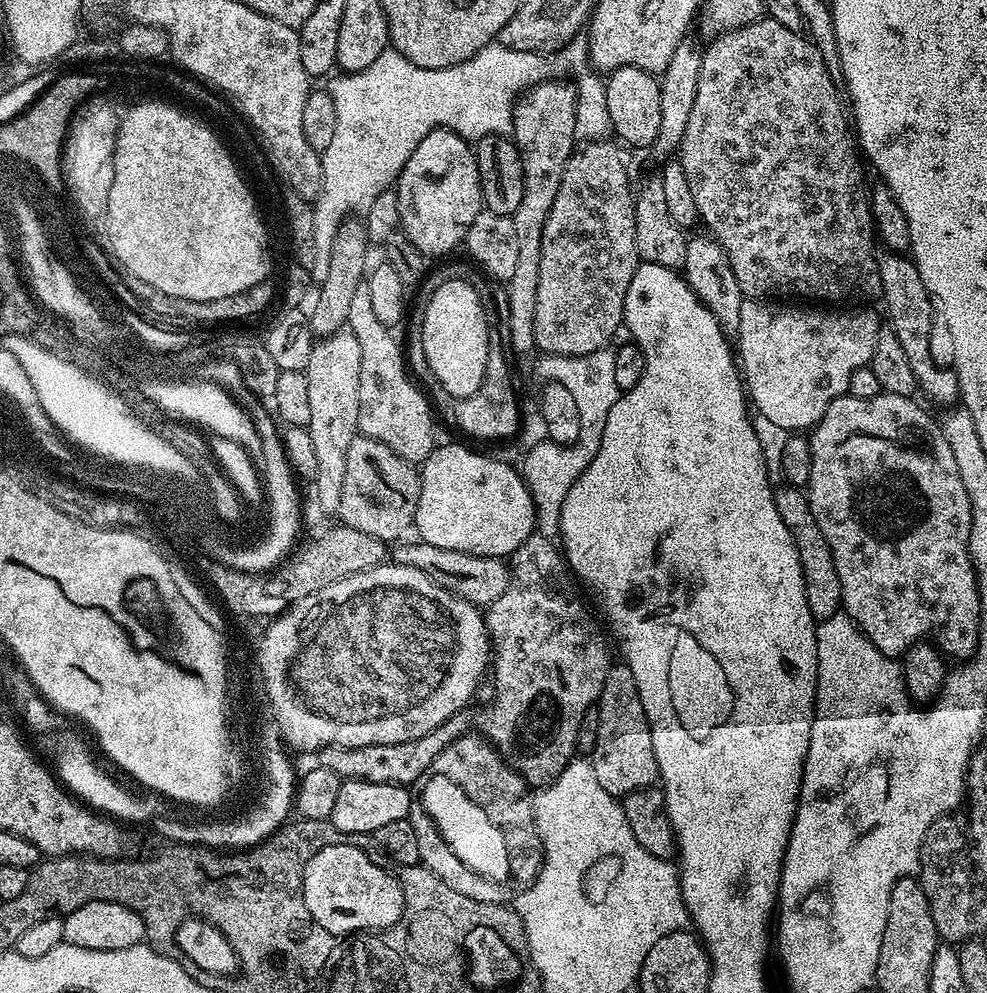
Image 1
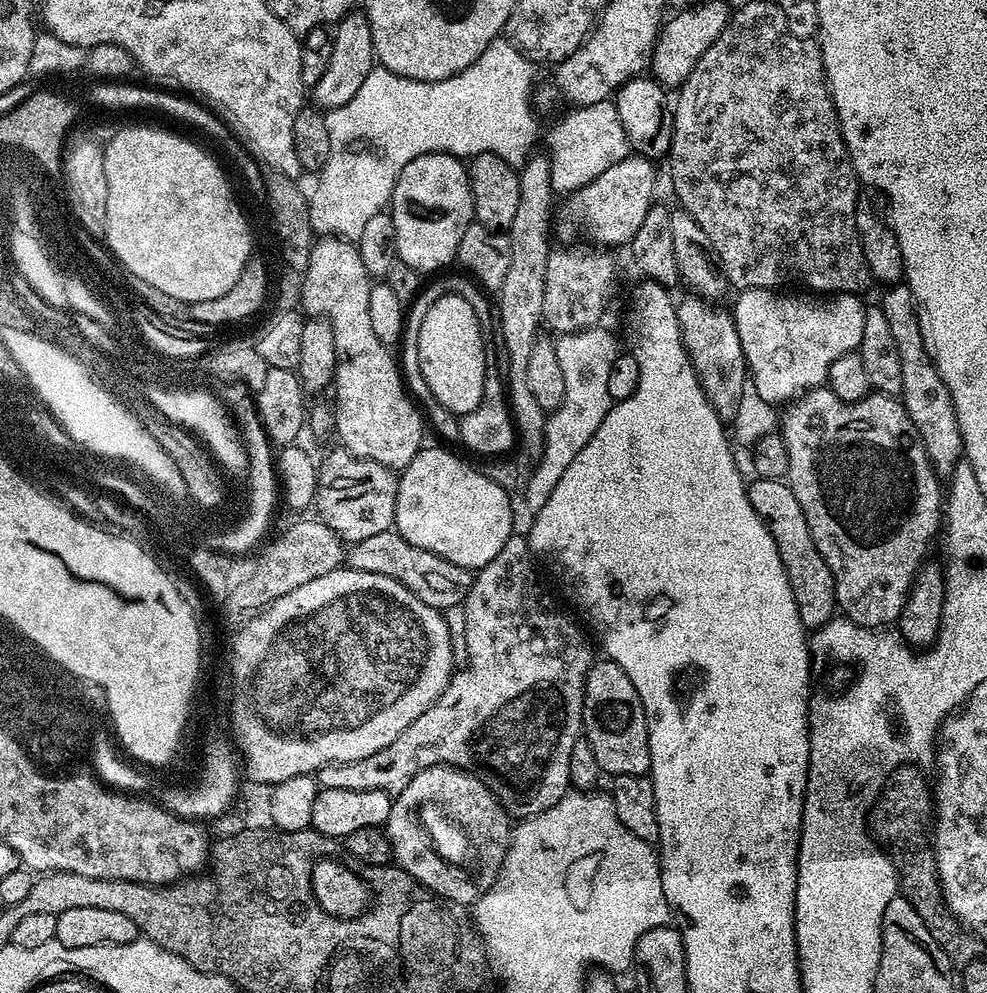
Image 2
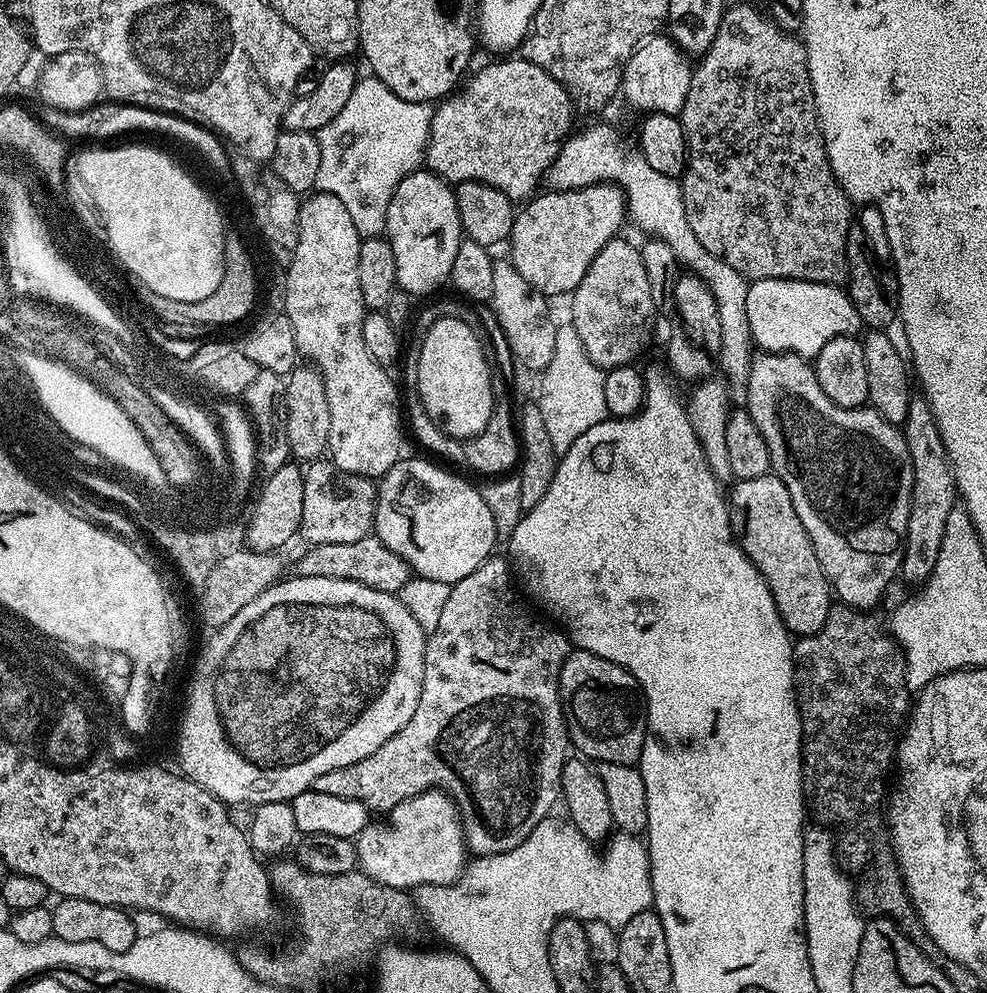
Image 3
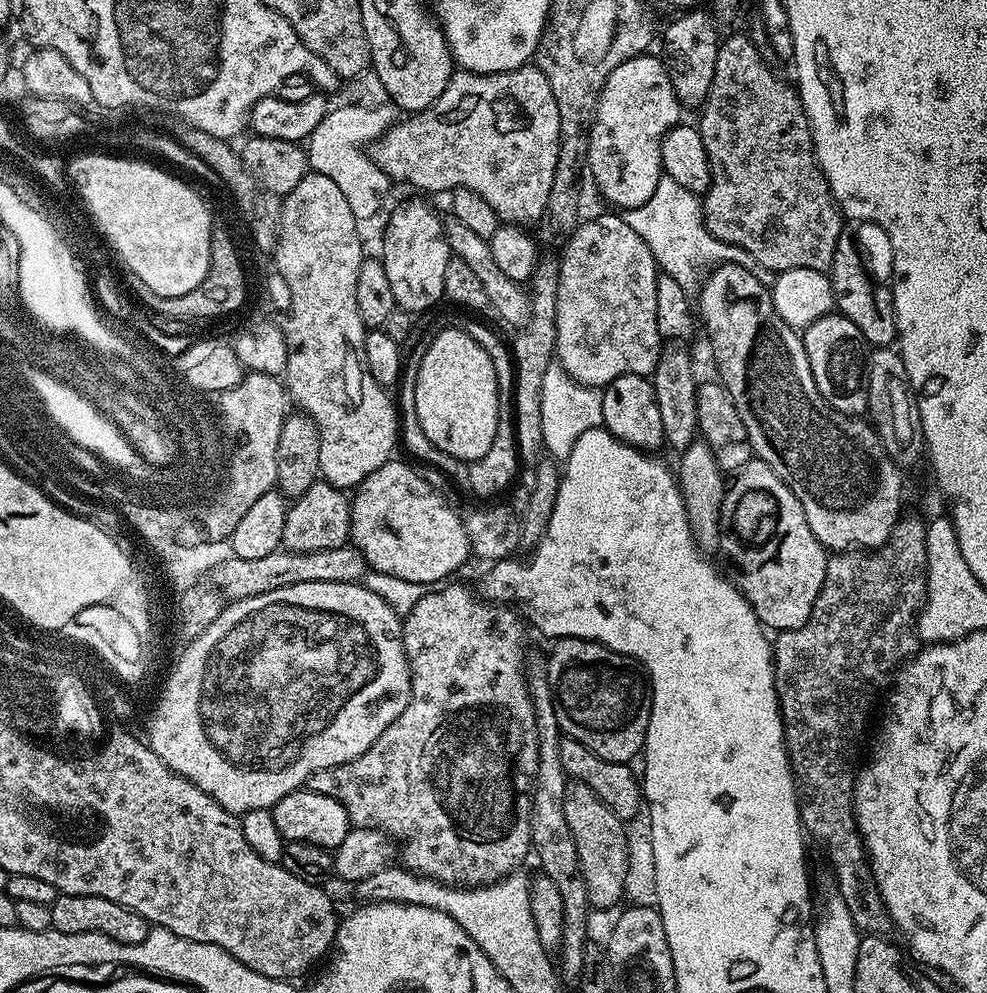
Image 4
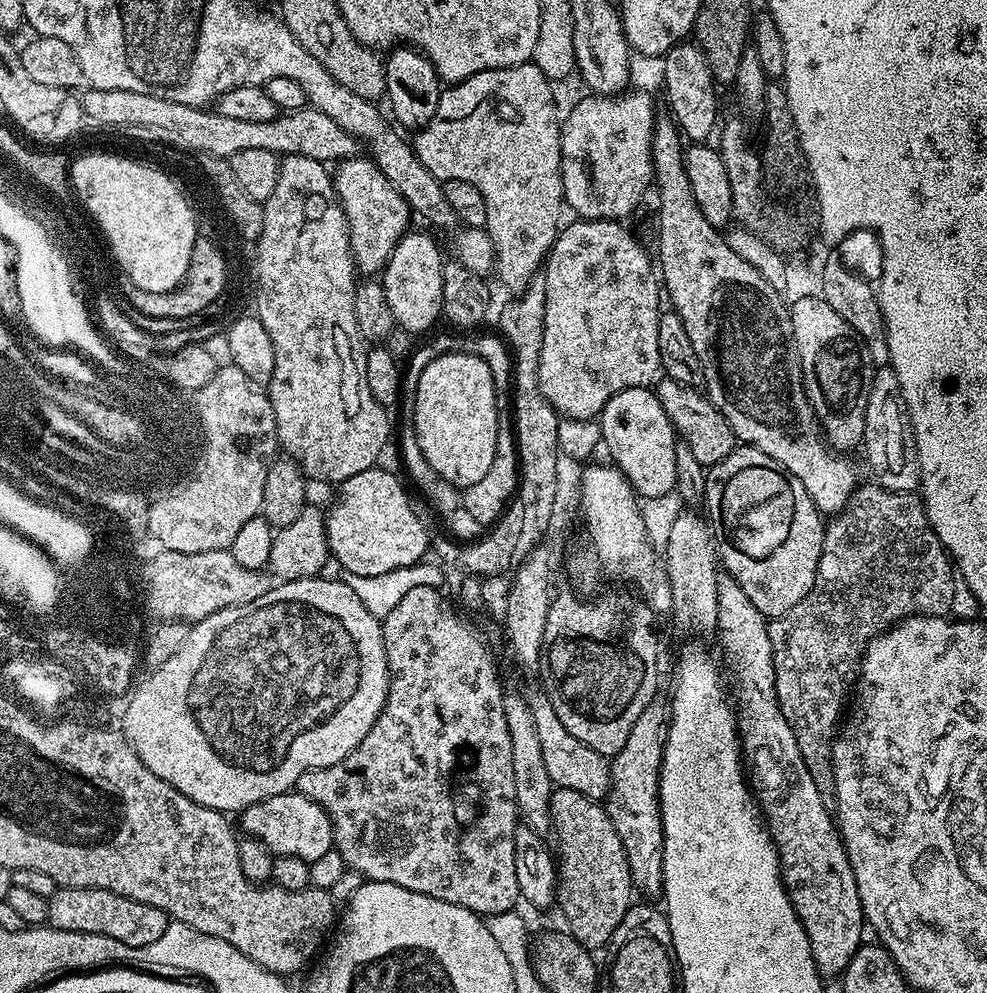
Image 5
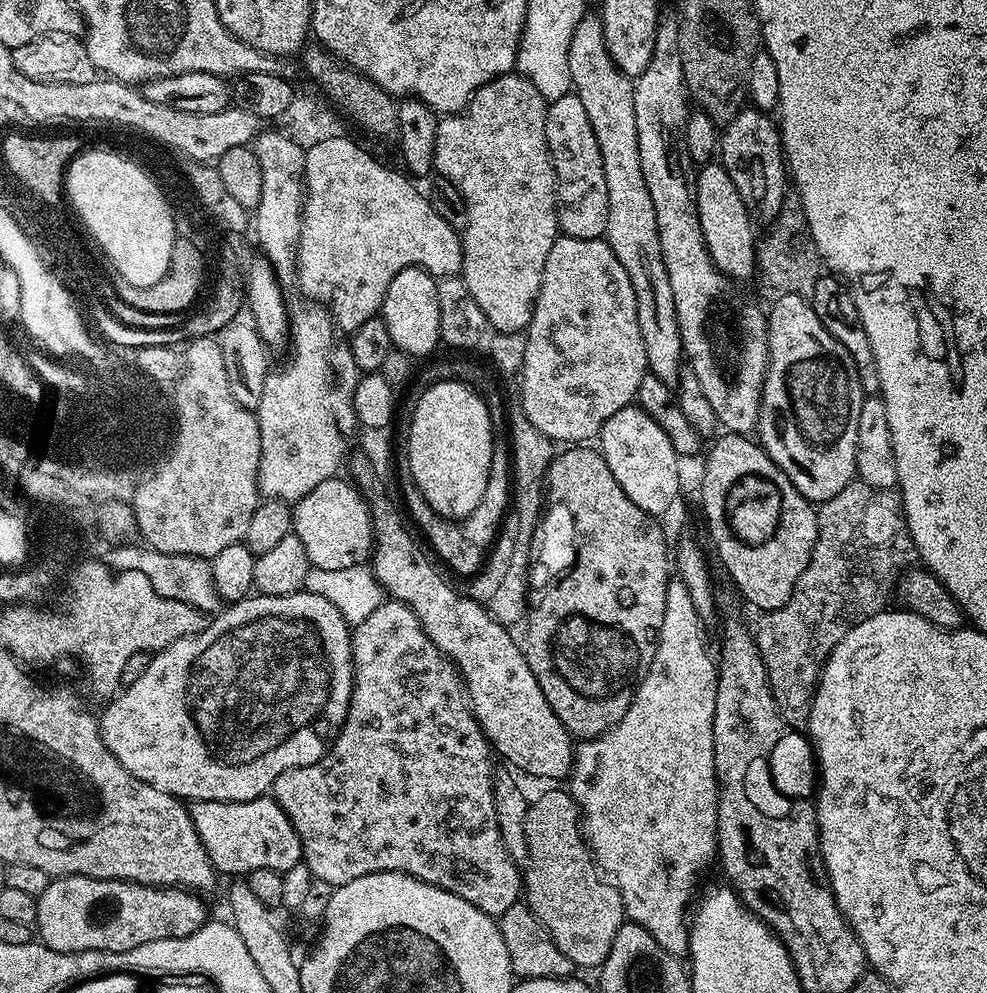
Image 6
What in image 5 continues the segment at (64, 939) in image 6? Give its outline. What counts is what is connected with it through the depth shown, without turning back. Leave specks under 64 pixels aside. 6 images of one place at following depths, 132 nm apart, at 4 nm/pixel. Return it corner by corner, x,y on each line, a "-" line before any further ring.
57,887
56,893
48,902
48,924
51,927
82,934
102,934
131,948
141,948
150,946
150,942
158,942
158,938
166,934
169,922
170,918
162,910
106,890

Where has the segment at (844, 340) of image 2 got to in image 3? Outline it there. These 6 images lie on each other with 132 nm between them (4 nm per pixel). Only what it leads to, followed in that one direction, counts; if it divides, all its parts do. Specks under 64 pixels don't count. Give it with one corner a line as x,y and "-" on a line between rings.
753,279
746,294
746,322
750,326
752,343
765,352
793,352
796,356
815,358
830,338
850,336
861,331
862,325
854,302
843,287
813,280

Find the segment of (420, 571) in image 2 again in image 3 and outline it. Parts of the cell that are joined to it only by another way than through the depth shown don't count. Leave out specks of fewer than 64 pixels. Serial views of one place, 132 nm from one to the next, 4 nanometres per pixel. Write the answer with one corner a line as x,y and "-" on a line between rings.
374,534
358,538
358,542
330,542
314,544
300,556
295,575
306,578
338,578
370,586
374,590
398,594
410,578
410,567
390,546
383,544

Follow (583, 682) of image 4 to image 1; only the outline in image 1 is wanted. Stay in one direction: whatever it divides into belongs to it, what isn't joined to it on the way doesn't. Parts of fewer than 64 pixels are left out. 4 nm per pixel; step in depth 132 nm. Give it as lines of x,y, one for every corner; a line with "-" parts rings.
613,663
606,674
606,682
595,707
598,710
598,742
590,759
602,790
606,790
606,794
611,796
623,798
632,792
653,787
660,771
654,758
652,731
646,718
646,710
642,710
642,698
638,698
634,674
630,674
627,664

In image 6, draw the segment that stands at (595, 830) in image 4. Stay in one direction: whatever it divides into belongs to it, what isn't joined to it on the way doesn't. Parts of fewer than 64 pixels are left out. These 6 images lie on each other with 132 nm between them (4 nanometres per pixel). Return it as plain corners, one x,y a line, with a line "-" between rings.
552,786
549,792
541,794
537,800
533,799
528,805
528,813
526,814
526,842
528,843
528,858
526,867
522,872
522,896
528,905
528,909
542,922
542,926
552,935
552,941
558,946
558,950
562,950
562,954
566,954
566,958
570,958
570,962
577,969
592,968
599,969
600,965
610,954
610,946
614,946
614,934
618,934
618,930
626,922
624,915
624,903
620,897
620,892
615,884
609,882
598,871
598,865
585,841
582,831
582,817
580,807
576,805
576,799
572,797
571,791
560,789
560,786

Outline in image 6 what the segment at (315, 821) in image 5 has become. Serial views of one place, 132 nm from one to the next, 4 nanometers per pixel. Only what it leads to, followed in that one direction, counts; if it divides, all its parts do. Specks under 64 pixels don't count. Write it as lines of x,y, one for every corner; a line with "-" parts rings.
267,795
246,802
197,800
190,811
194,830
198,830
217,873
244,878
249,872
269,868
283,874
302,862
302,846
290,818

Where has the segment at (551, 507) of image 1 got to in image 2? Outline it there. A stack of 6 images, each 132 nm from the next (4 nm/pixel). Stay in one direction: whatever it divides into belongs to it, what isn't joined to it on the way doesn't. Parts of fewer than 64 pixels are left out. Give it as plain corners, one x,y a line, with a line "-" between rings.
604,326
563,333
555,345
558,363
562,366
562,379
566,381
566,392
564,401
544,421
544,453
535,461
536,469
529,476
527,473
522,488
524,504
532,514
546,506
550,494
554,494
554,486
558,486
562,474
566,474
566,466
570,466
578,450
582,450
582,446
594,438
594,430
602,426
602,418
606,418
614,403
610,398
609,375
618,349
615,338

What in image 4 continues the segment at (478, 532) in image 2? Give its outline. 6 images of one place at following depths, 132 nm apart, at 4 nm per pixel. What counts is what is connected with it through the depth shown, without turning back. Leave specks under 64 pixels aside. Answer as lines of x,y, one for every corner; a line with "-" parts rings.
399,458
386,461
382,467
374,470
374,474
367,476
355,489
351,502
350,540
366,558
368,567
373,572
394,574
394,578
406,578
406,582
436,586
447,581
449,579
447,576
451,572
458,571
467,560
470,560
468,531
464,529
461,513
459,511
456,513
410,465
403,464

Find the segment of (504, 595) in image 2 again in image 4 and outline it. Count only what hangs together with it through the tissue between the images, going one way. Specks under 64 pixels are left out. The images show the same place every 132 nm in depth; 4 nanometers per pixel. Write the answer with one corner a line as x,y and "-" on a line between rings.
449,583
449,588
430,590
418,600
418,606
410,610
410,614
403,617
404,649
412,675
412,693
410,702
402,714
386,730
382,730
380,737
358,758
337,768
325,768
323,772
316,772
308,779
306,788
309,792
326,794
338,802
348,815
348,823
352,828
373,828
391,836
398,842
398,860
409,872
417,872
419,876
429,876
439,884
446,884
458,888
479,888
481,884
492,884
504,876
511,876
524,859
529,859
532,839
530,838
530,810
532,802
529,796
532,783
536,780
538,770
538,726
532,699
528,693
528,681
525,676
526,659
524,660
524,628
526,624
519,615
515,616
504,602
493,602
483,595
471,592
464,584

